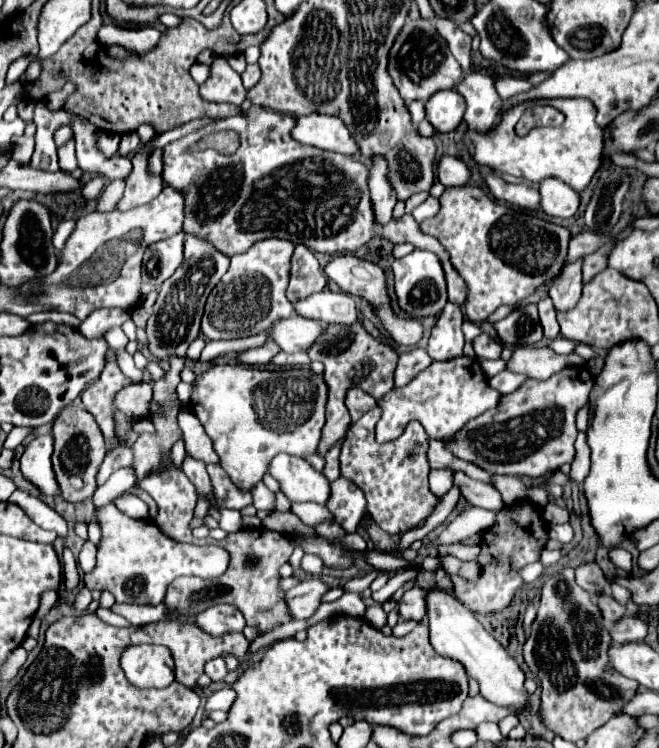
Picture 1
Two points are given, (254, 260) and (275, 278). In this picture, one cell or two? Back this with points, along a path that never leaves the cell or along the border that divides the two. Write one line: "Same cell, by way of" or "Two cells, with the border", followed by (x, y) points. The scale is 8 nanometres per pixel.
Same cell, by way of (265, 268)

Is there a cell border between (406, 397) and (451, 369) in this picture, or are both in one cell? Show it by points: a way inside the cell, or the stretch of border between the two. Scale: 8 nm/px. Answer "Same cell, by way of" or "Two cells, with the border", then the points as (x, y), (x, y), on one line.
Same cell, by way of (430, 380)

